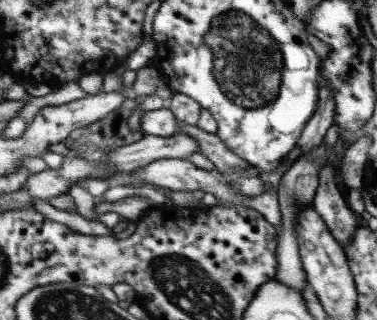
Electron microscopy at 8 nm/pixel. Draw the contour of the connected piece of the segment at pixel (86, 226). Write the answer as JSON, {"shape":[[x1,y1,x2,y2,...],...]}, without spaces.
{"shape":[[36,199,32,205,37,211,40,211,46,219,56,221,56,223,62,223,62,225,66,225,71,231,80,233,80,235,90,235,93,237,94,235,100,235,100,237,103,237,111,236,115,232,110,231,99,221,85,219,78,213,56,210,48,204,47,200]]}

